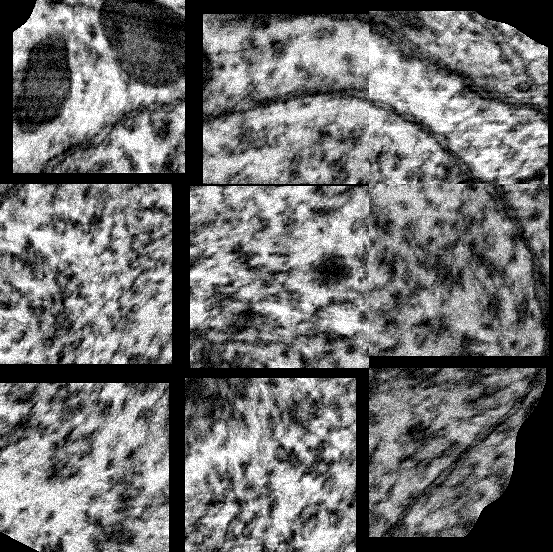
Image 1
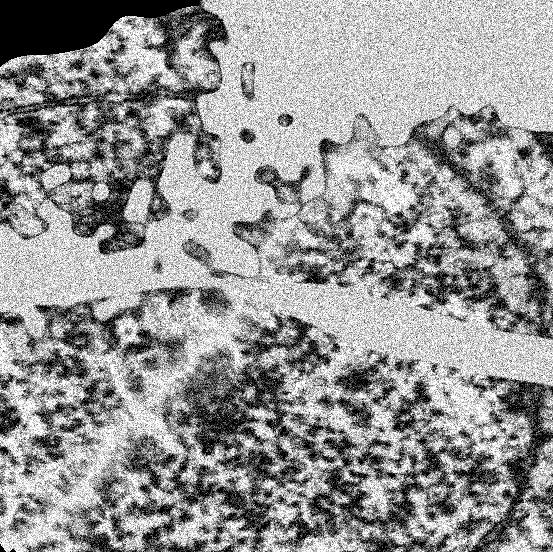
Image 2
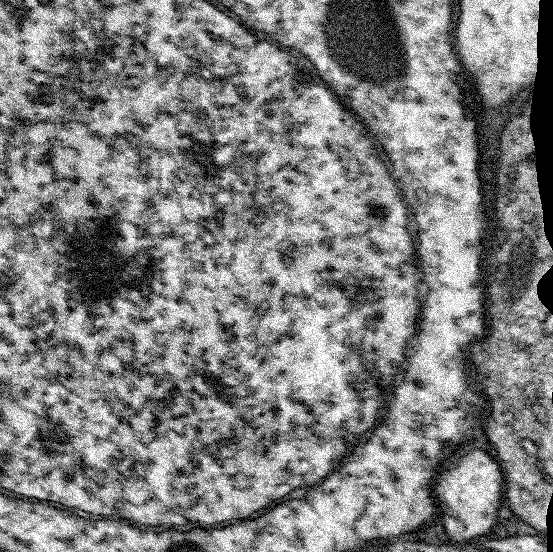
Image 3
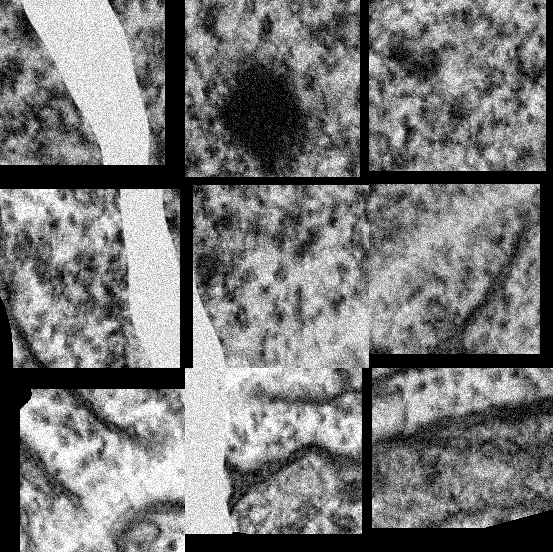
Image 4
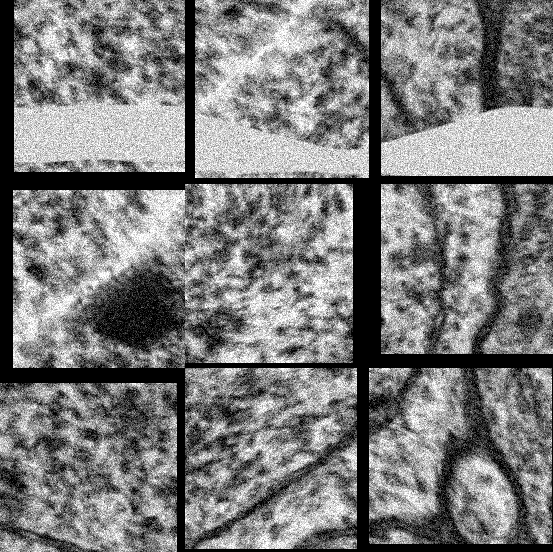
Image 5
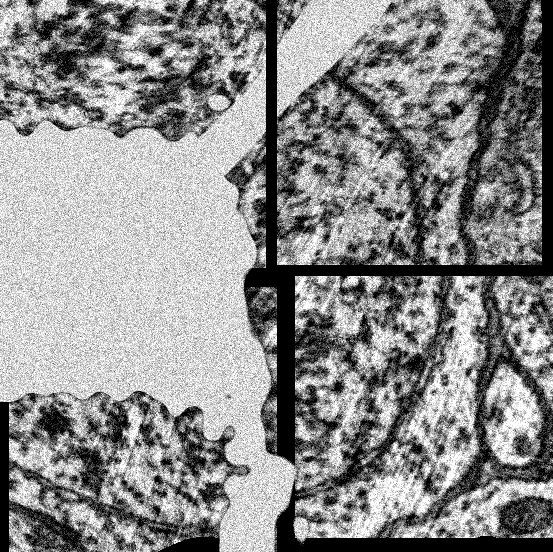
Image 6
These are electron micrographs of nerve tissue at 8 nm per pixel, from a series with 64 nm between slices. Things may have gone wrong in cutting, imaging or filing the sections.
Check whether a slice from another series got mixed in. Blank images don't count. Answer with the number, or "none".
none

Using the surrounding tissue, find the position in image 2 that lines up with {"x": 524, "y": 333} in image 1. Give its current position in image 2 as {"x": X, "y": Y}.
{"x": 452, "y": 543}

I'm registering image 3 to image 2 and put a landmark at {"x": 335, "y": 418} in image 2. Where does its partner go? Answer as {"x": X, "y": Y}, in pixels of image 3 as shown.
{"x": 201, "y": 325}

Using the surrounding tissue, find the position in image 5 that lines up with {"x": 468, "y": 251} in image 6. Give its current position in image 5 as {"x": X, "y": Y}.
{"x": 492, "y": 302}

